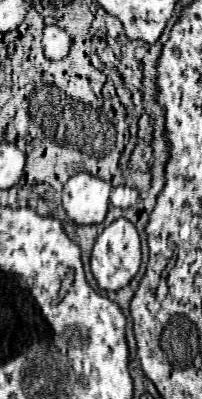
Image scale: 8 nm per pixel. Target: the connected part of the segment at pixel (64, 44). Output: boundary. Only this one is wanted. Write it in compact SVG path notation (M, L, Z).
M46 26L44 28L44 38L42 38L42 46L44 46L44 54L50 60L62 60L64 56L68 56L70 52L70 36L58 28L58 26Z

